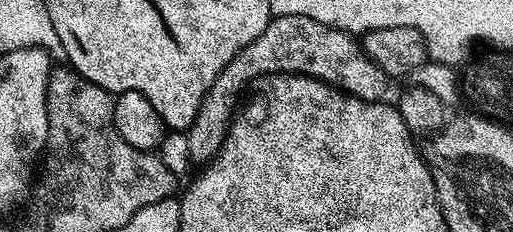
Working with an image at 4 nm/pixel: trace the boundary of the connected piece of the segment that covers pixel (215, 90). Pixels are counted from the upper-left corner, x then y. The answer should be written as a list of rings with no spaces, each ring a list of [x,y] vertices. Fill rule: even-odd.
[[[273,16],[268,21],[266,30],[250,42],[236,57],[230,61],[214,78],[208,93],[202,98],[202,106],[198,106],[198,114],[186,133],[189,140],[189,154],[193,161],[207,162],[216,155],[228,125],[233,119],[234,111],[226,101],[247,89],[259,76],[267,76],[270,72],[299,72],[301,76],[312,76],[315,80],[323,80],[341,92],[349,92],[363,100],[383,101],[388,92],[390,77],[380,69],[364,52],[364,45],[353,33],[344,32],[341,28],[331,28],[328,24],[314,22],[314,18],[305,16]]]

